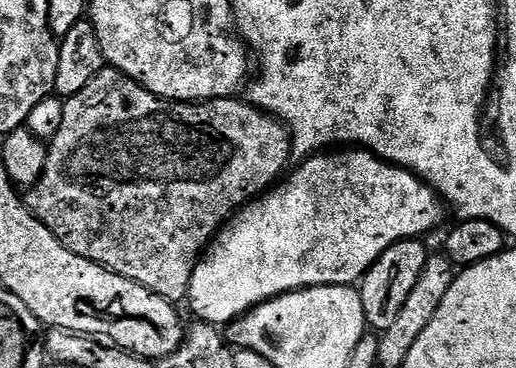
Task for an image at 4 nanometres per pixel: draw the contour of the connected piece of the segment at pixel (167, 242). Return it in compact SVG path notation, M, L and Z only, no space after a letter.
M103 67L102 72L96 74L96 78L92 78L92 82L84 86L84 90L80 90L80 94L69 97L63 103L64 122L60 122L60 130L53 140L49 141L46 165L39 180L25 193L27 208L41 224L52 230L52 234L64 247L75 252L80 258L88 258L104 266L109 272L140 282L140 286L152 290L168 301L185 301L190 295L190 279L194 273L194 265L198 263L207 245L213 241L218 229L226 223L231 213L250 203L259 194L265 193L287 171L286 163L292 160L290 129L277 116L255 108L245 99L238 99L223 98L201 102L163 100L161 96L148 91L144 85L119 72L117 68Z

